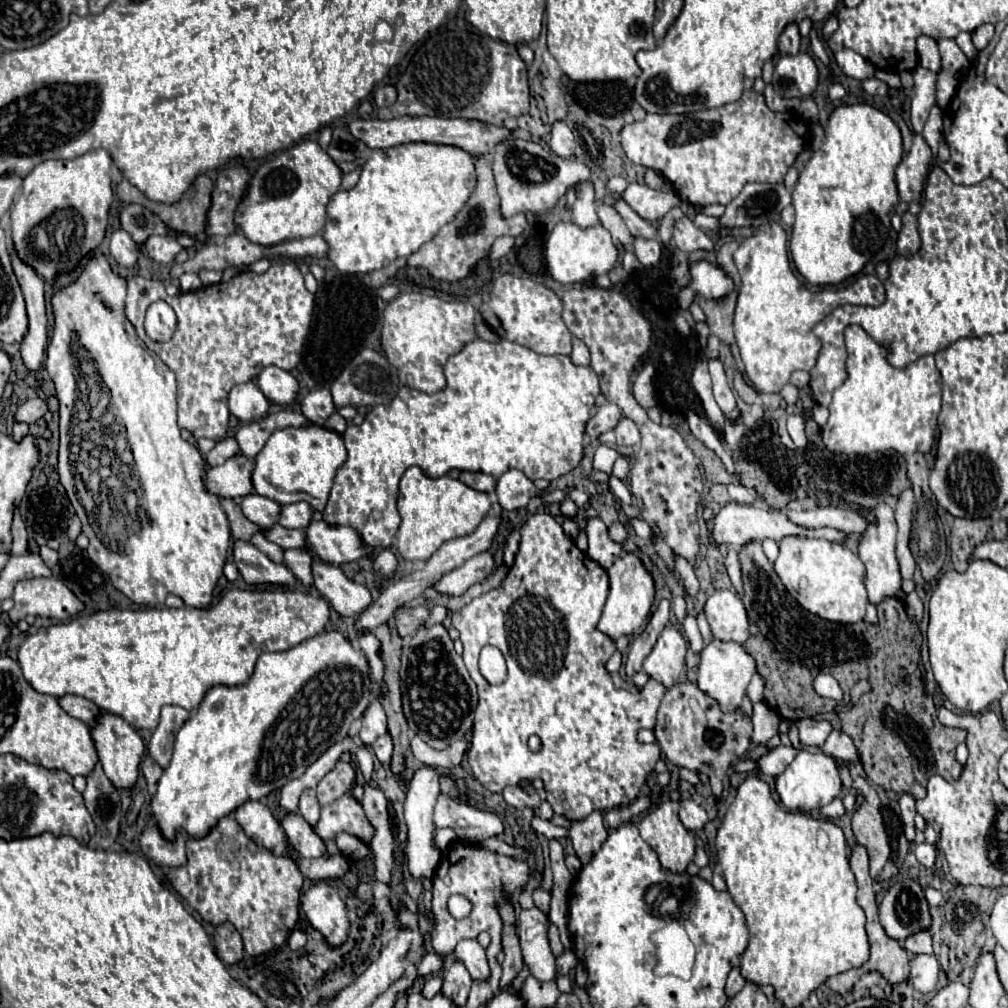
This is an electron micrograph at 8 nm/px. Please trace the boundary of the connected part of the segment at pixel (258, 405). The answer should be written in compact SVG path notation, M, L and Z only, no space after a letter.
M256 381L236 385L228 397L230 413L240 421L256 421L268 413L270 401L258 389Z

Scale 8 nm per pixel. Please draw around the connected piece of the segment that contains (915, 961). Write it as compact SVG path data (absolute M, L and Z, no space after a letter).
M916 955L916 957L912 957L910 967L912 967L910 977L912 977L912 983L918 991L930 993L936 989L940 965L938 965L934 955Z

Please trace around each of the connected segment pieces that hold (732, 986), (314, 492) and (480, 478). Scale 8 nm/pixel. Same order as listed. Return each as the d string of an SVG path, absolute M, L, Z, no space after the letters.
M738 967L732 969L730 975L728 975L728 981L726 981L726 995L728 995L728 997L734 997L744 985L746 985L746 981L744 981L744 977L740 975L740 969L738 969Z
M322 425L280 429L266 441L264 449L254 459L252 485L258 495L270 497L280 505L306 501L314 511L324 511L336 469L346 461L342 435Z
M462 471L460 481L472 489L484 491L484 493L494 493L494 489L496 489L496 479L492 475L486 475L482 472Z

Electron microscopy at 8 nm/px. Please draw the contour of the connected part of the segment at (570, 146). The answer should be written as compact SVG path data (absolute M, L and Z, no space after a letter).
M558 121L552 125L552 139L550 139L550 149L558 155L558 157L572 157L574 155L574 135L568 129L568 125L564 121Z

